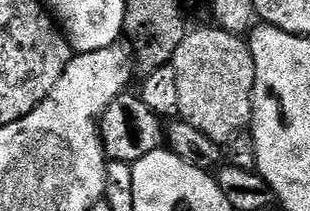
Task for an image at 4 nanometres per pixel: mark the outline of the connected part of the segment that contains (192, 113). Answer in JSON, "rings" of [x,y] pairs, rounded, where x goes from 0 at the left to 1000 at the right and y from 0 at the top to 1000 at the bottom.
{"rings":[[[700,118],[652,128],[642,147],[603,142],[594,194],[581,194],[581,232],[568,232],[555,313],[568,327],[568,403],[581,455],[574,545],[606,592],[645,611],[684,649],[684,668],[710,682],[739,678],[748,645],[797,616],[819,540],[819,370],[826,308],[806,246],[806,209],[784,171],[723,147]]]}

